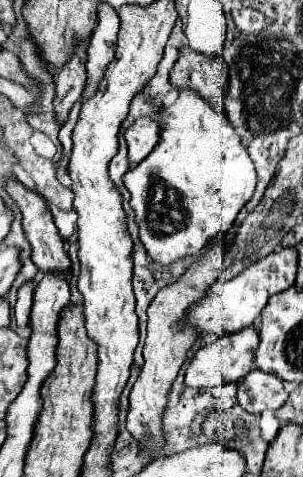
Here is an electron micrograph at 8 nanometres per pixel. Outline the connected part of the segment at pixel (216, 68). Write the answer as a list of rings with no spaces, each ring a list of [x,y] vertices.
[[[183,47],[181,57],[171,69],[171,85],[177,91],[187,87],[211,103],[211,107],[223,109],[229,93],[229,67],[223,59],[207,59],[205,55]]]

